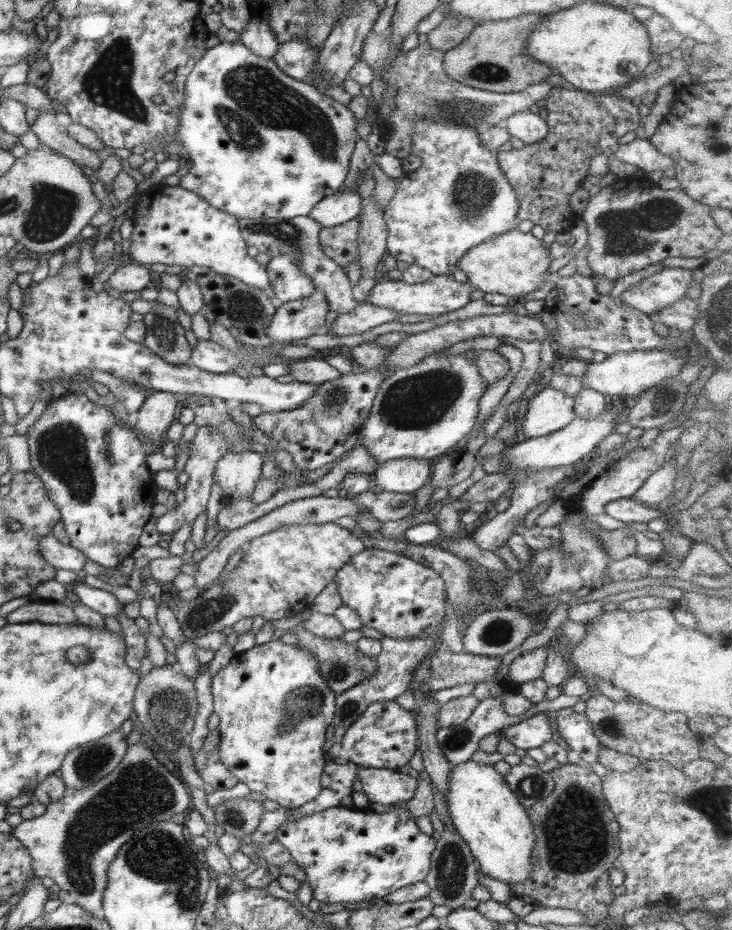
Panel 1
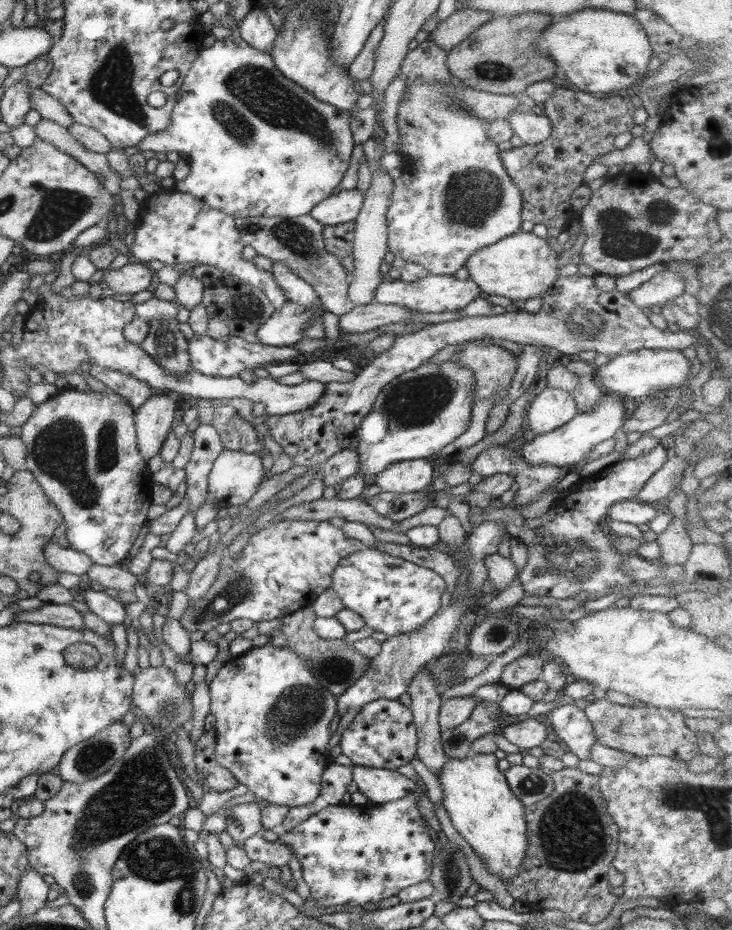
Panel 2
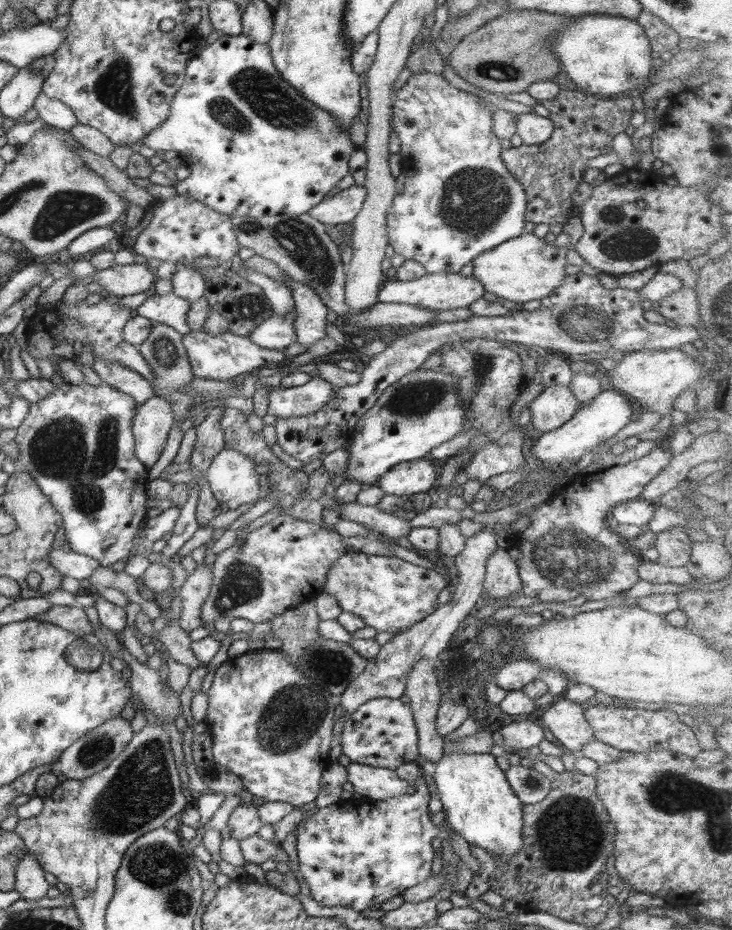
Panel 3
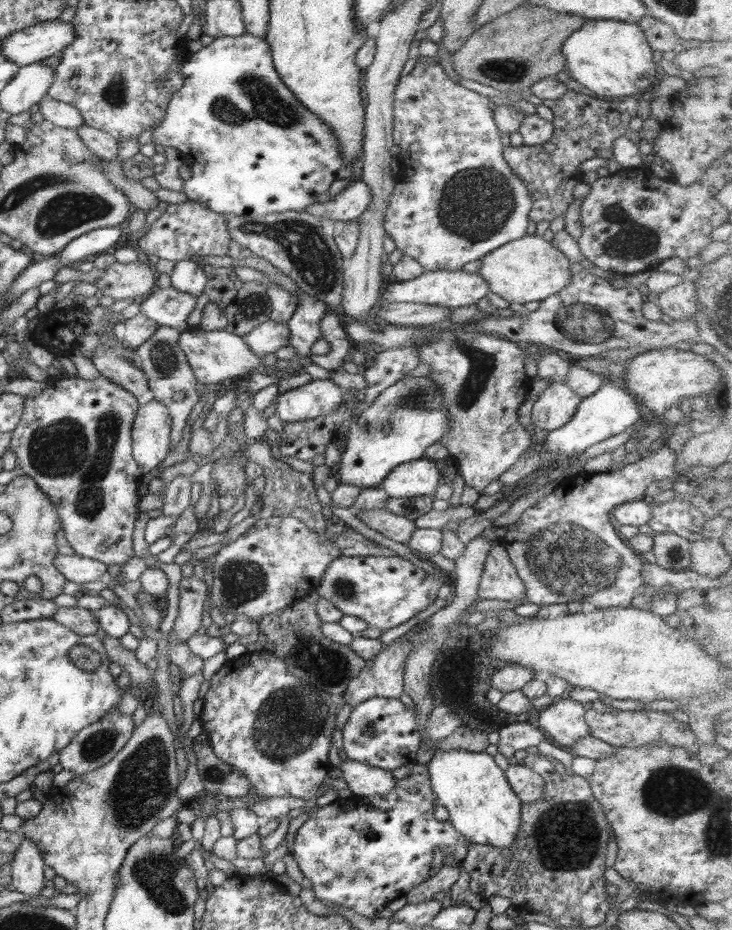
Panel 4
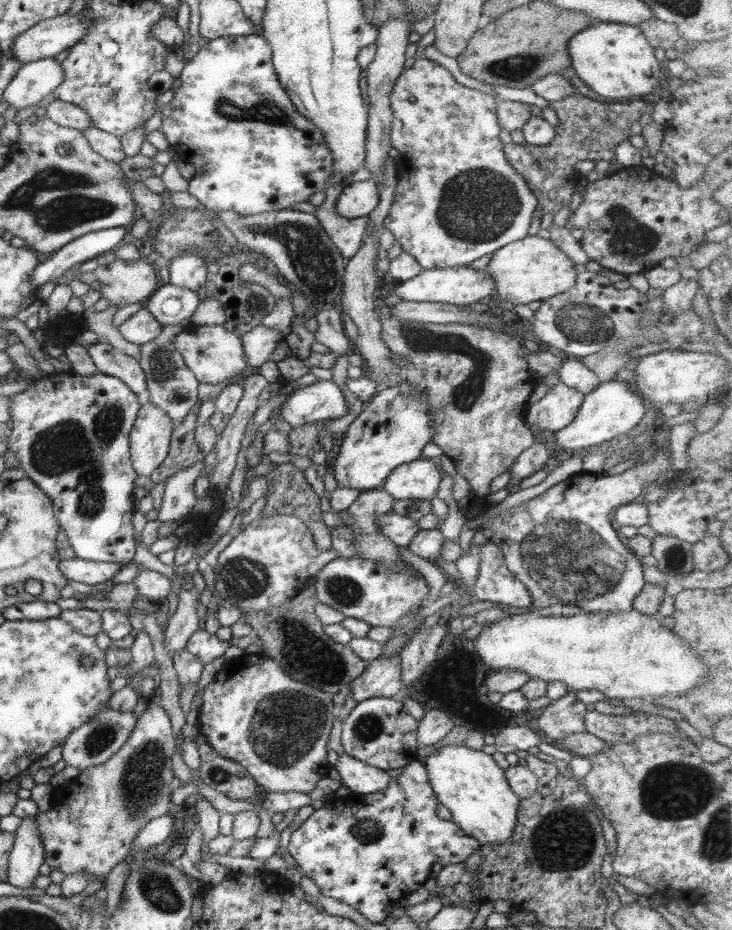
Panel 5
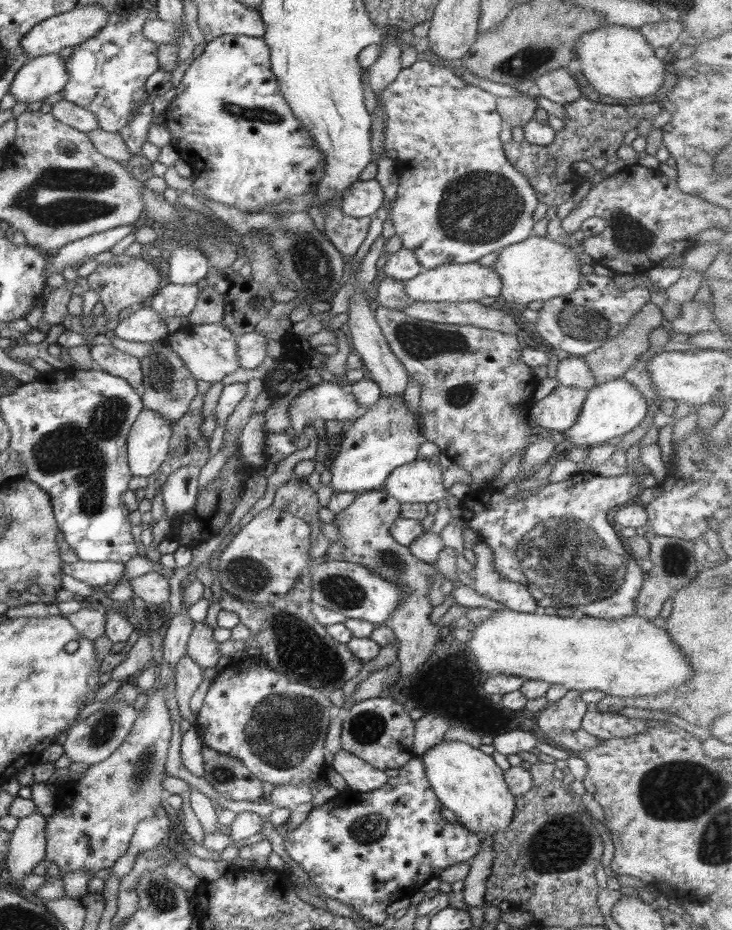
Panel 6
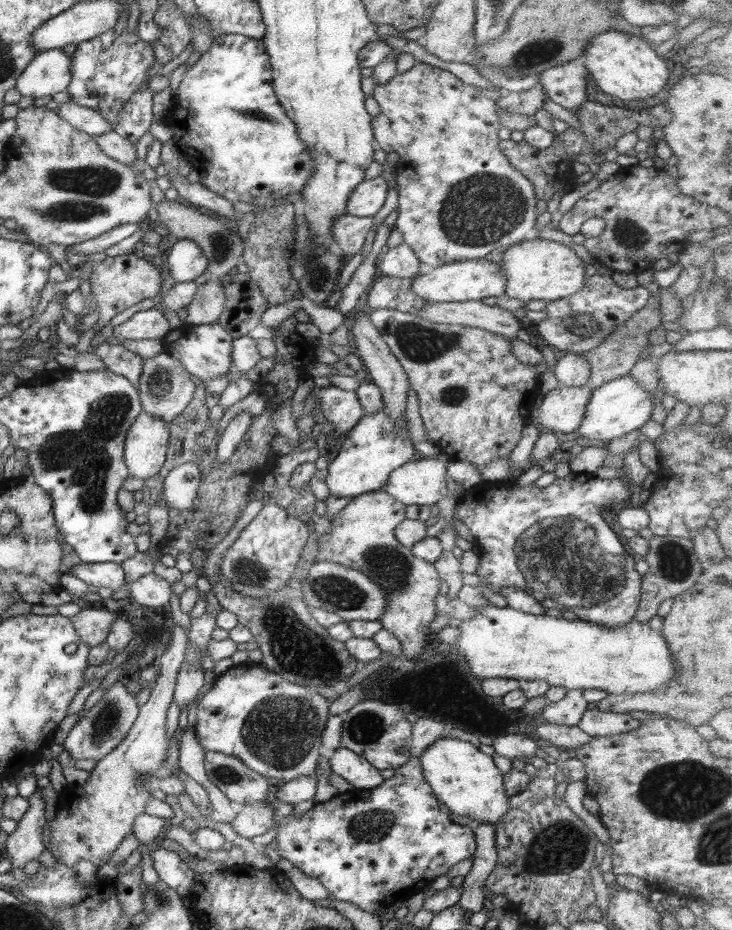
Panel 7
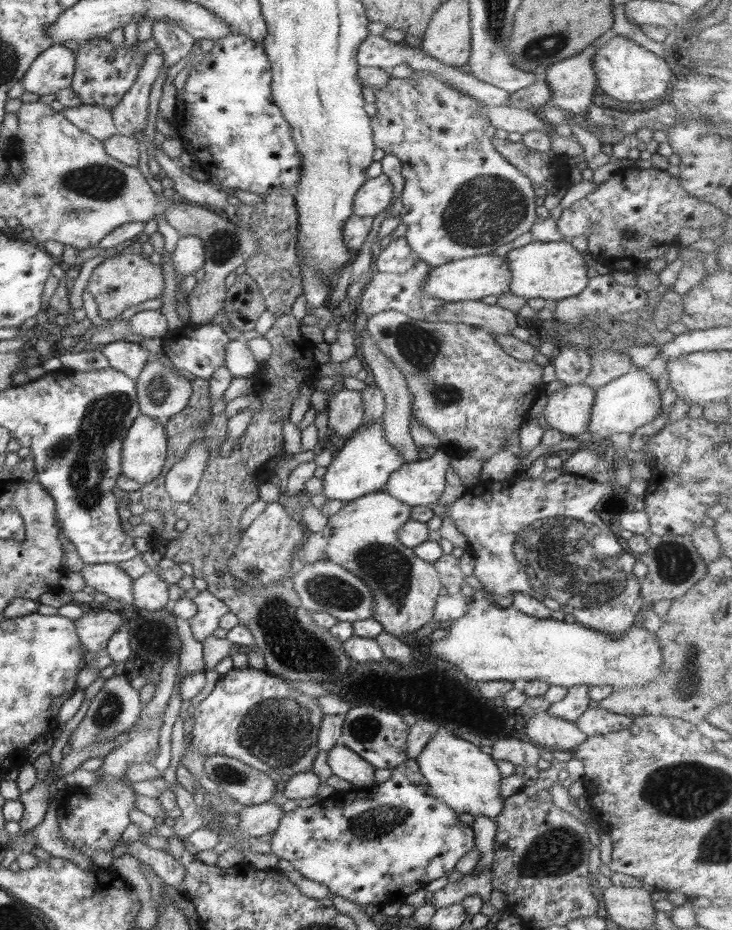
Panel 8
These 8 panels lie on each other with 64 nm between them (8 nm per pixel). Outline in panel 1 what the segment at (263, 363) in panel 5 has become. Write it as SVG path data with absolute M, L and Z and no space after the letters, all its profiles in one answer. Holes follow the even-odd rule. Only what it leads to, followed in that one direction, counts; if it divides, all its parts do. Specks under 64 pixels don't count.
M320 289L305 299L280 305L271 318L267 337L273 342L296 342L319 334L324 330L329 304L325 292Z

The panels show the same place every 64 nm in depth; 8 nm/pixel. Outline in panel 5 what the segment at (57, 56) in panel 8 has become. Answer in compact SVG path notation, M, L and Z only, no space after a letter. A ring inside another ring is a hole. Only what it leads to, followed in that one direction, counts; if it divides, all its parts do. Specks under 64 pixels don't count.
M55 57L28 62L18 69L16 76L4 89L3 101L18 111L36 105L53 92L63 78L61 64Z

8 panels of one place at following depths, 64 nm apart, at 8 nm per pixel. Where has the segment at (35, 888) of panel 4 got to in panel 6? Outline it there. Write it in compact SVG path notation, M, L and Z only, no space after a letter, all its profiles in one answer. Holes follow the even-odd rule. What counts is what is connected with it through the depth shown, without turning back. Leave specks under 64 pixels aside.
M37 810L19 818L16 829L8 841L4 863L5 876L13 880L14 887L21 887L22 877L33 874L36 865L45 861L45 816Z

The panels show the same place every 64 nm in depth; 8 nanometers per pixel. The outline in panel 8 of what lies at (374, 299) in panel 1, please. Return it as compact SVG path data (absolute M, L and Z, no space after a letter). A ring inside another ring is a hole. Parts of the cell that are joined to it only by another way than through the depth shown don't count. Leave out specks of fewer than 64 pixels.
M488 253L431 267L428 276L421 284L421 290L431 298L445 300L445 302L481 301L486 296L498 297L508 292L511 278L512 273L507 258Z

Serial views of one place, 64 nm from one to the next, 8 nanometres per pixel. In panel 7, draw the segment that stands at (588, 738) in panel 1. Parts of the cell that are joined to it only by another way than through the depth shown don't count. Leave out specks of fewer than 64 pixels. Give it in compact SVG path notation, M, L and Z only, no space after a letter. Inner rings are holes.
M569 690L566 696L555 703L549 703L542 709L541 722L577 726L582 715L588 710L588 701L584 699L584 690Z

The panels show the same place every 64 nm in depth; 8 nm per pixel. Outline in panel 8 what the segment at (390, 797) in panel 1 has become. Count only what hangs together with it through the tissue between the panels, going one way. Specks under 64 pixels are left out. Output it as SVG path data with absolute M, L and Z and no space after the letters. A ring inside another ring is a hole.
M340 742L327 751L327 762L333 774L354 786L365 788L374 783L375 766Z

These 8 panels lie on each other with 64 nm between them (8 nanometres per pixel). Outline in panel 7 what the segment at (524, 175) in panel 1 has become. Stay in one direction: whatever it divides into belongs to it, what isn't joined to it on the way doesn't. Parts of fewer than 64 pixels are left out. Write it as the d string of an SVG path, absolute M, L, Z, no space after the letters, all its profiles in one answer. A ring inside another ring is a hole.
M584 101L577 111L574 112L579 119L579 129L569 127L563 133L558 134L555 141L545 149L536 149L535 146L522 140L515 142L512 139L499 139L499 147L506 156L506 159L512 163L514 168L522 172L533 185L538 200L550 200L558 194L566 194L573 190L578 184L572 180L572 156L577 154L590 154L595 150L599 154L604 153L614 145L624 134L634 132L640 124L642 126L651 126L656 124L662 127L672 118L669 109L660 101L649 102L648 106L643 107L640 111L636 109L626 109L620 106L605 106L598 102Z

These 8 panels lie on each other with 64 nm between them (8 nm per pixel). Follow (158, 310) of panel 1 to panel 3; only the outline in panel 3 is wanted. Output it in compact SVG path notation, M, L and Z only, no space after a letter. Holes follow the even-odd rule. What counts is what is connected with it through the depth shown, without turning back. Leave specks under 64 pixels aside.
M154 322L152 330L148 338L138 346L142 353L144 362L150 366L150 370L154 372L154 383L151 383L156 397L164 398L170 406L172 406L172 414L174 414L175 422L168 436L162 455L147 471L149 481L159 478L170 464L173 463L174 457L178 454L184 433L181 431L180 425L185 418L190 415L190 408L199 400L196 395L188 392L190 382L194 380L194 374L188 360L187 350L185 349L181 335L175 328L168 326L163 322Z

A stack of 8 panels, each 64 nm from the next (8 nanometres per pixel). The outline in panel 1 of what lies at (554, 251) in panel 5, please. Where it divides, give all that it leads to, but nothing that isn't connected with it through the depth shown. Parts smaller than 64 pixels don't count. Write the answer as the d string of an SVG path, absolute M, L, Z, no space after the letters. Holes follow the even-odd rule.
M518 228L499 234L497 237L481 242L462 255L456 269L462 270L468 276L468 283L474 289L482 292L498 292L516 301L533 290L538 290L549 275L548 268L552 258L550 251L544 246L542 239L538 239L531 232L524 233Z

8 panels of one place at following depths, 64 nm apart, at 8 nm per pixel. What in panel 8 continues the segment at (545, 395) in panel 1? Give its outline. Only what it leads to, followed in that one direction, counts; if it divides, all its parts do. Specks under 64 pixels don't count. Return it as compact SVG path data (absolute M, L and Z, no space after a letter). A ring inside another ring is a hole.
M583 384L565 385L549 399L542 412L545 427L572 436L588 432L596 389Z

